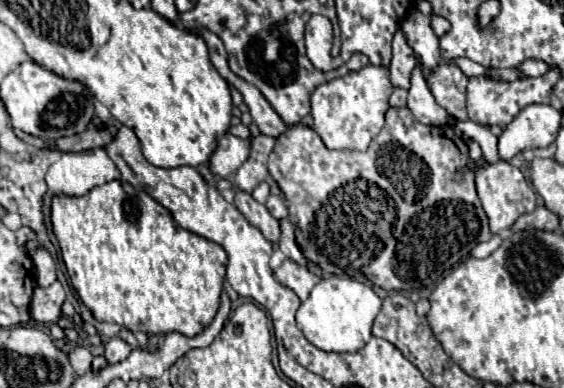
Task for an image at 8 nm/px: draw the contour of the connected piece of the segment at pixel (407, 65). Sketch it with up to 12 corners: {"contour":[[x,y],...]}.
{"contour":[[403,30],[393,36],[391,84],[411,86],[417,64],[413,48]]}

